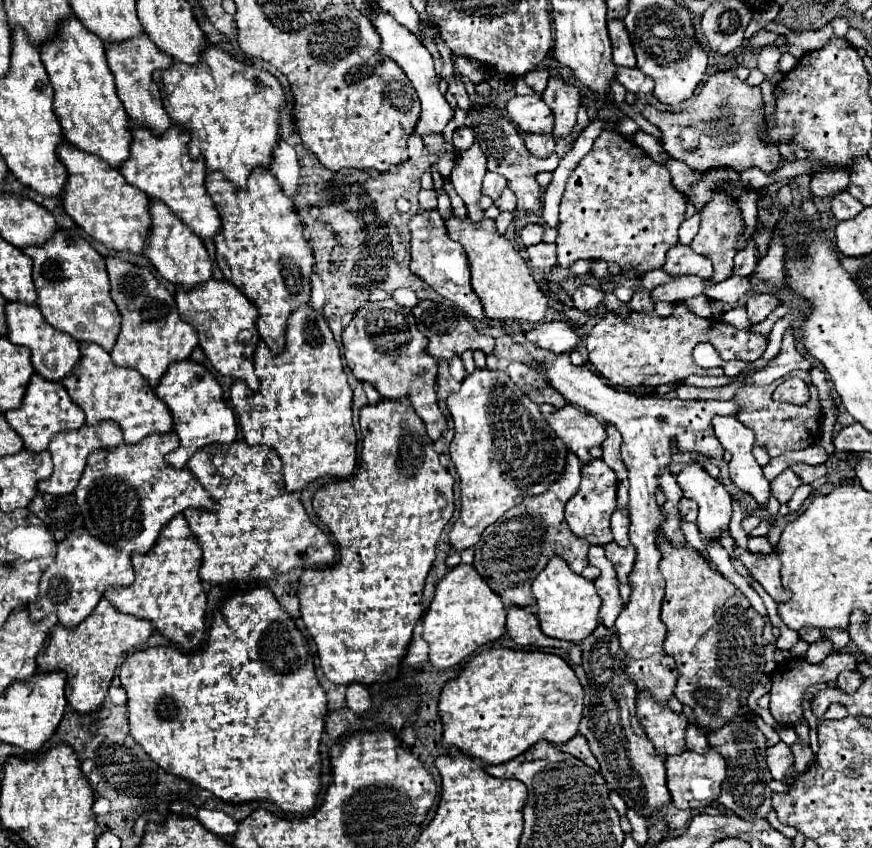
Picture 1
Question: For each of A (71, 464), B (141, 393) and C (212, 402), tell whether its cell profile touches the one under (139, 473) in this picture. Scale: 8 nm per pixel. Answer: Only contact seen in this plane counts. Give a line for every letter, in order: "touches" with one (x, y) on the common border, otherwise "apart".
A: touches (88, 456)
B: touches (146, 436)
C: touches (171, 451)

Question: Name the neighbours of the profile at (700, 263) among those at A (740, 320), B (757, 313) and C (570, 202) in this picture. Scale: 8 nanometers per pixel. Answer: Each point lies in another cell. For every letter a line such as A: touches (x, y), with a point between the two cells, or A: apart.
A: apart
B: apart
C: touches (667, 253)

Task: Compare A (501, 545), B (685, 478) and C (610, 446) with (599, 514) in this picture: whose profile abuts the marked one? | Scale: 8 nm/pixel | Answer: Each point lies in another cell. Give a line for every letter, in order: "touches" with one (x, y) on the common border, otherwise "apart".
A: touches (564, 508)
B: apart
C: touches (610, 467)

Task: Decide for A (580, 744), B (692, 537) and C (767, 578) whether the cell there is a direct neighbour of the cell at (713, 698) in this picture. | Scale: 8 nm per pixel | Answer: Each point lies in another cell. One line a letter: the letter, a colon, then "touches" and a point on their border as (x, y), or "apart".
A: apart
B: touches (697, 551)
C: apart

